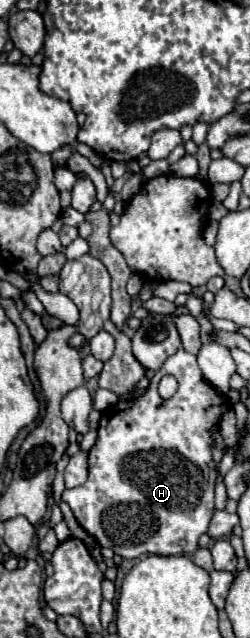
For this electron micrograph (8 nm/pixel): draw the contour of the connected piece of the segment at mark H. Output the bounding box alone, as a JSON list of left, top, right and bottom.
[62,348,232,558]

